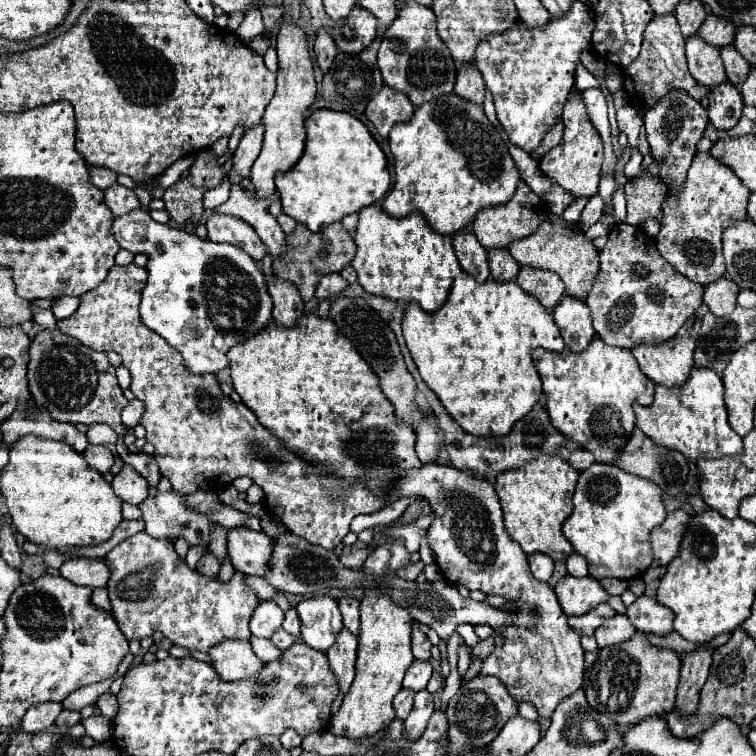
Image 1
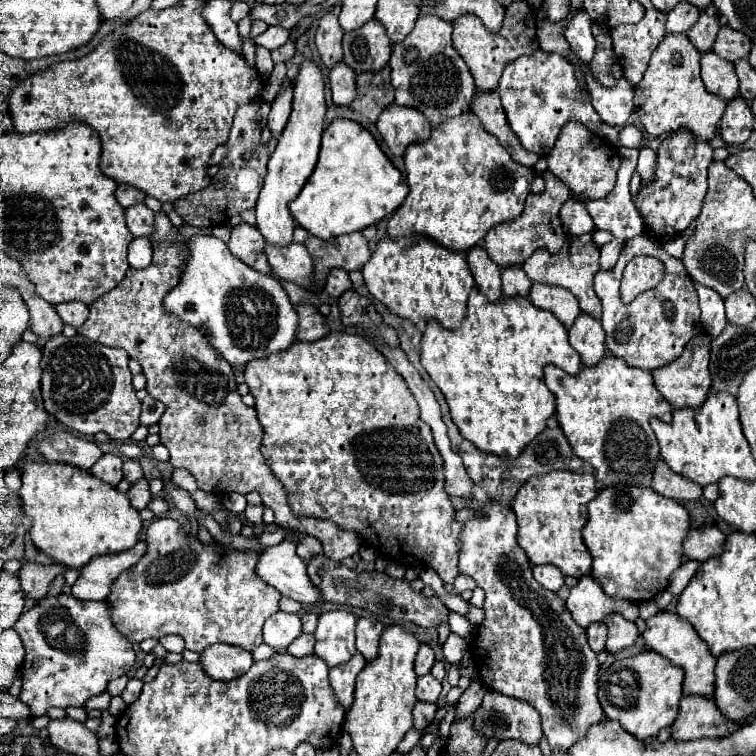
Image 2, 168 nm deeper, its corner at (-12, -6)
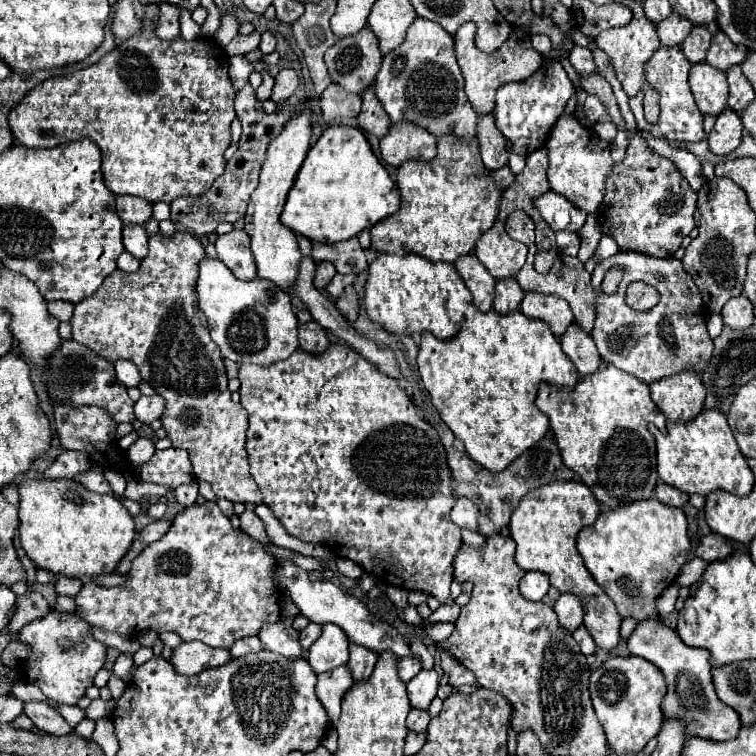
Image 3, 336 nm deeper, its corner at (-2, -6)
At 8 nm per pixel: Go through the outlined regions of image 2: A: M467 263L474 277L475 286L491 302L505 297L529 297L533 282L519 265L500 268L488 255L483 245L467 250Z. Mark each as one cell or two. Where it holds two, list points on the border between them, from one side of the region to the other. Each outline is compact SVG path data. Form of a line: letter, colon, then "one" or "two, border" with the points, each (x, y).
A: two, border (501, 268), (500, 284), (503, 295)

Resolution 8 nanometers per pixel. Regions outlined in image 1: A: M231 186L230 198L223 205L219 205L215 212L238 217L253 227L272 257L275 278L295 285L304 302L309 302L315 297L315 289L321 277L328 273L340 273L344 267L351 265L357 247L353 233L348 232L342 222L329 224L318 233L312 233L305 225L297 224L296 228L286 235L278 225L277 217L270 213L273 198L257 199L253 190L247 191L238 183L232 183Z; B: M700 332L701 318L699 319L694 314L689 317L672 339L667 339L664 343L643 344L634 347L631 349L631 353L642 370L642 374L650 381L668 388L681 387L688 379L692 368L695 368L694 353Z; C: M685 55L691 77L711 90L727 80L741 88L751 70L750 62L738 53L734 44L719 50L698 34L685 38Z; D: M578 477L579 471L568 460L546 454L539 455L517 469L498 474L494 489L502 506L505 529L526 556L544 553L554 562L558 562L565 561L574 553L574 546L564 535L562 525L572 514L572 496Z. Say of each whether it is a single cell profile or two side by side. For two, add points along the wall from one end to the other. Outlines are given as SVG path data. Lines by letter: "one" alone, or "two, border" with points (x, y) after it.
A: two, border (286, 235), (285, 251), (279, 258), (273, 261)
B: one
C: two, border (719, 50), (723, 65), (727, 79)
D: one

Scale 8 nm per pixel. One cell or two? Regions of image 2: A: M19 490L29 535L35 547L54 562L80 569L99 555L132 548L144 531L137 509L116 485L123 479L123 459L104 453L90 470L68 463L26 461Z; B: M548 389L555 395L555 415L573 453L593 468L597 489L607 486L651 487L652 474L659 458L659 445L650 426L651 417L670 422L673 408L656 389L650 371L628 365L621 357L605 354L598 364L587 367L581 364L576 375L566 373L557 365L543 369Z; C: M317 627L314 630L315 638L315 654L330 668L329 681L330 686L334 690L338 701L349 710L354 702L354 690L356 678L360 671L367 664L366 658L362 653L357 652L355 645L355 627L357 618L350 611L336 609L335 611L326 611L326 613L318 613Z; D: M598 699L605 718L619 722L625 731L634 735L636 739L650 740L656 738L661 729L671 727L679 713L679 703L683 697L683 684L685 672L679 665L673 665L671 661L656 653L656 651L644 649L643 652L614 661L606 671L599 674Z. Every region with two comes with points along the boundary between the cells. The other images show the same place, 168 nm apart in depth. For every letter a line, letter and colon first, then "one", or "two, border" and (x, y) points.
A: two, border (88, 470), (97, 478), (101, 478), (115, 487)
B: one
C: two, border (357, 652), (345, 662), (331, 667)
D: one

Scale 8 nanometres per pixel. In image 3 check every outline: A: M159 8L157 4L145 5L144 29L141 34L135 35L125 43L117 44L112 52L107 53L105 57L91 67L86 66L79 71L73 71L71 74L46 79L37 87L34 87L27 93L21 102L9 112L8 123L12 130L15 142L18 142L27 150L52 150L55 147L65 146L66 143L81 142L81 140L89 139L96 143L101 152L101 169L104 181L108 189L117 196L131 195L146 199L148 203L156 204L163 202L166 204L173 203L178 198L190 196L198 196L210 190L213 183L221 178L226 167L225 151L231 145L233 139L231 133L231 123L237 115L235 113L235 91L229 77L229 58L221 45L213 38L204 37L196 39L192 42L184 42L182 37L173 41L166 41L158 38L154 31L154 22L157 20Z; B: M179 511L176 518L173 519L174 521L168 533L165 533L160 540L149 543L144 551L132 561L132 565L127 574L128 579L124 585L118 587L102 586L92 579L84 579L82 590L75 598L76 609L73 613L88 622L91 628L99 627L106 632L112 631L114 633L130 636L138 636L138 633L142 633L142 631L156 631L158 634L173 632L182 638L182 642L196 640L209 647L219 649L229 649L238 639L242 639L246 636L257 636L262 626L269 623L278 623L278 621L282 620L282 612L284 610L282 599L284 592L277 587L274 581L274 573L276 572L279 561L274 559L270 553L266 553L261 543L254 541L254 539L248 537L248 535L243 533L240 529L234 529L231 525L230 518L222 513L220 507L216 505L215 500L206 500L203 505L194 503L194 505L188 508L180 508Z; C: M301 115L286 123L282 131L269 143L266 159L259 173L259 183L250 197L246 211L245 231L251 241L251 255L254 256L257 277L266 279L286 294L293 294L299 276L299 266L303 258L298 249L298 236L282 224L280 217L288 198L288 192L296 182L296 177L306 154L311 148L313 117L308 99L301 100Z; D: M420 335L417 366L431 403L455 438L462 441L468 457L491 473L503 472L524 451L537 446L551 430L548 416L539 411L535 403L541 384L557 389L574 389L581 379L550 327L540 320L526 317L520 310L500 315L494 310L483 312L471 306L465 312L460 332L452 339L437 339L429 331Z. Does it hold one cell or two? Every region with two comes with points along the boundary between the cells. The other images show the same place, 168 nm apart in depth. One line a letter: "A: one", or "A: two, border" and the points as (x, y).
A: one
B: one
C: one
D: one

